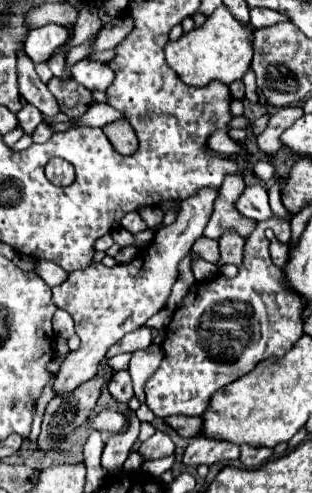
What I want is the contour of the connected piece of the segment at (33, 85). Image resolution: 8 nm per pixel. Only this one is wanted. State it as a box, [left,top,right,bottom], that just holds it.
[17,50,59,116]

